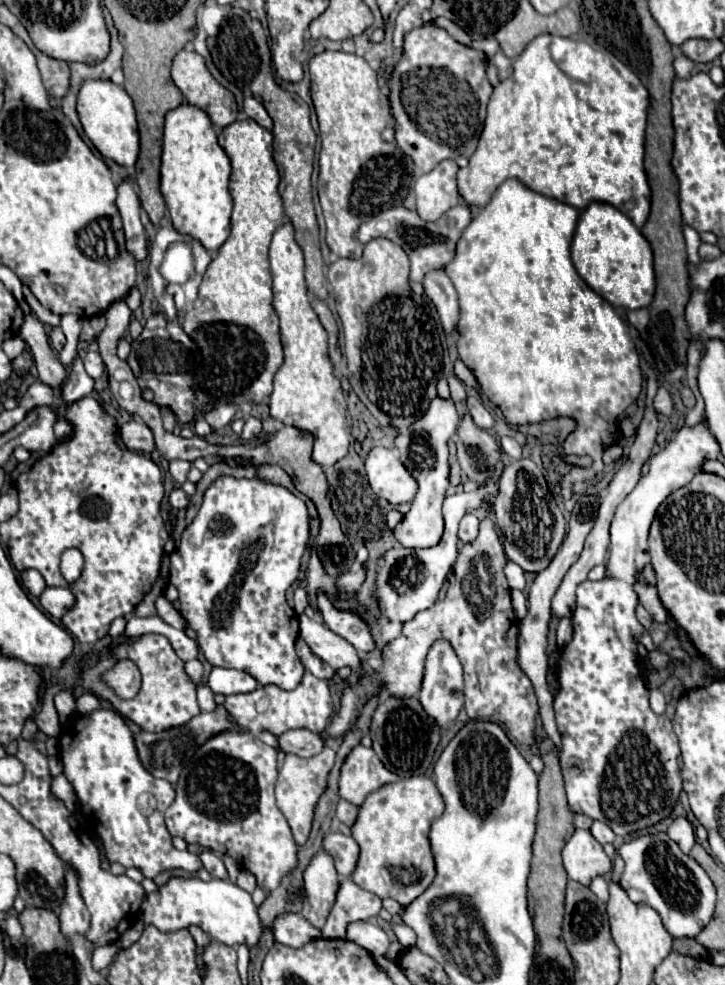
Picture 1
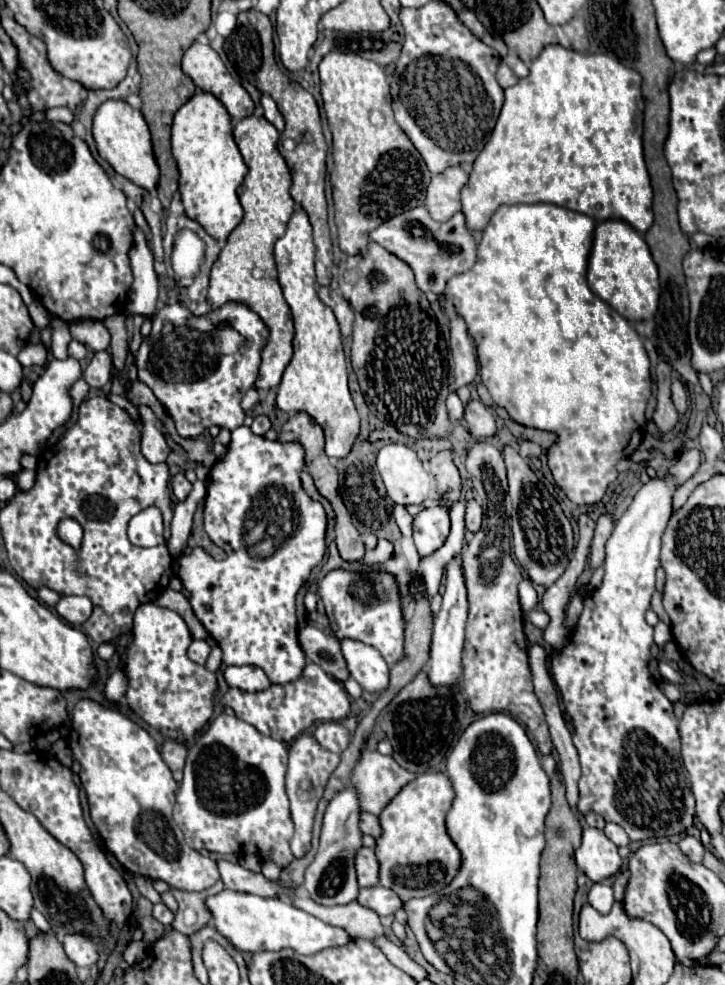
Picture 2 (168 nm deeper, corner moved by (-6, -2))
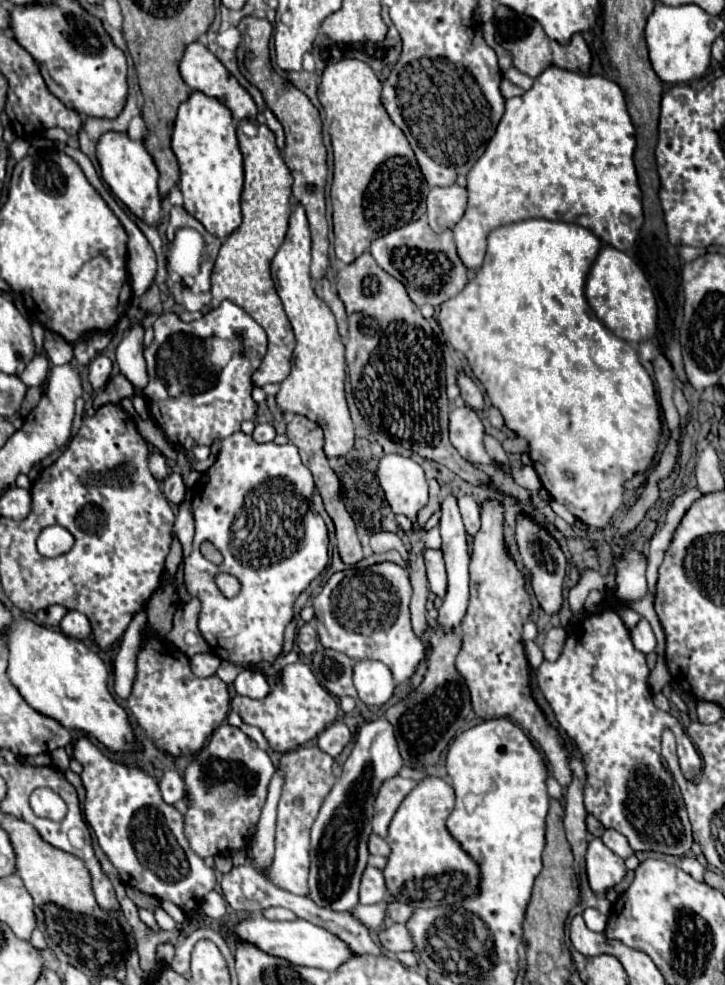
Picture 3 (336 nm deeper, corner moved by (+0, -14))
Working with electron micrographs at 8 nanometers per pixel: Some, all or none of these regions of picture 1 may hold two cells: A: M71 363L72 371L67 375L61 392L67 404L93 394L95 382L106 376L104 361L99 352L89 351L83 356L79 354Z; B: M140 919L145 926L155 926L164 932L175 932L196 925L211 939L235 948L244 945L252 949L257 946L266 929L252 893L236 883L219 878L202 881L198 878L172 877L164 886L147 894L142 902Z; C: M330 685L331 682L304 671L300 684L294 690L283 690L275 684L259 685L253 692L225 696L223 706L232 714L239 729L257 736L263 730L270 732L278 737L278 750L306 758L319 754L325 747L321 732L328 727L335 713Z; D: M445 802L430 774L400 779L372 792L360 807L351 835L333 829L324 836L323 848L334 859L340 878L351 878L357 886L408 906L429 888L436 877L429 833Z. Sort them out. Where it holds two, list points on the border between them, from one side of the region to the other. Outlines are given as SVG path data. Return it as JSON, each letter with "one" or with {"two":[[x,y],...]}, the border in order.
{"A":{"two":[[83,356],[84,369],[95,381]]},"B":"one","C":{"two":[[320,734],[306,727],[293,727],[287,729],[278,737]]},"D":{"two":[[351,835],[359,848],[358,858],[351,878]]}}

